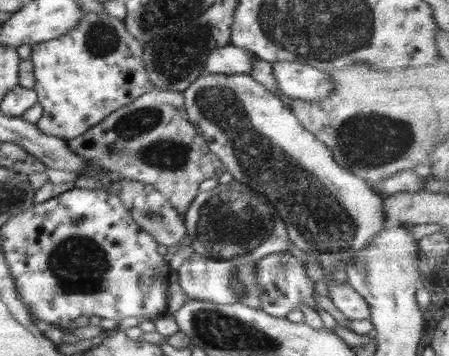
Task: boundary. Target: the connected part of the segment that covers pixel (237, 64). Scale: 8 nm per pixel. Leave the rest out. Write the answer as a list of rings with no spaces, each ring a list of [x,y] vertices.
[[[228,44],[208,54],[202,72],[203,74],[248,74],[254,62],[256,62],[256,55],[252,51]]]

